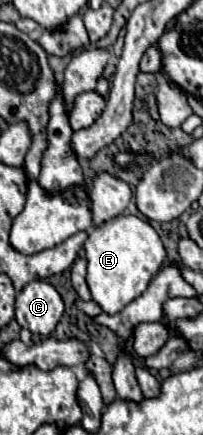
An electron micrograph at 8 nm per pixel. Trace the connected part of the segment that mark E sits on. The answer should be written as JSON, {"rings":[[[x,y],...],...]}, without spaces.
{"rings":[[[120,215],[100,227],[92,227],[84,243],[84,257],[88,261],[86,283],[92,299],[108,315],[120,313],[130,301],[142,295],[166,261],[164,245],[158,233],[146,219],[136,215]]]}

